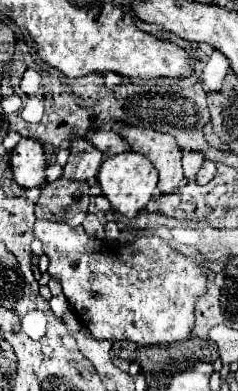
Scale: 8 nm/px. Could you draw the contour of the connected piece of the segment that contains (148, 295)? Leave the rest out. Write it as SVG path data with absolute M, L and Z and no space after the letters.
M36 221L36 239L42 241L44 253L50 259L48 273L62 283L62 291L72 311L76 311L82 325L94 339L134 341L136 345L170 345L190 337L194 327L194 299L206 289L206 273L202 267L180 255L160 237L136 237L132 243L106 241L88 237L82 227L68 227L64 223Z

